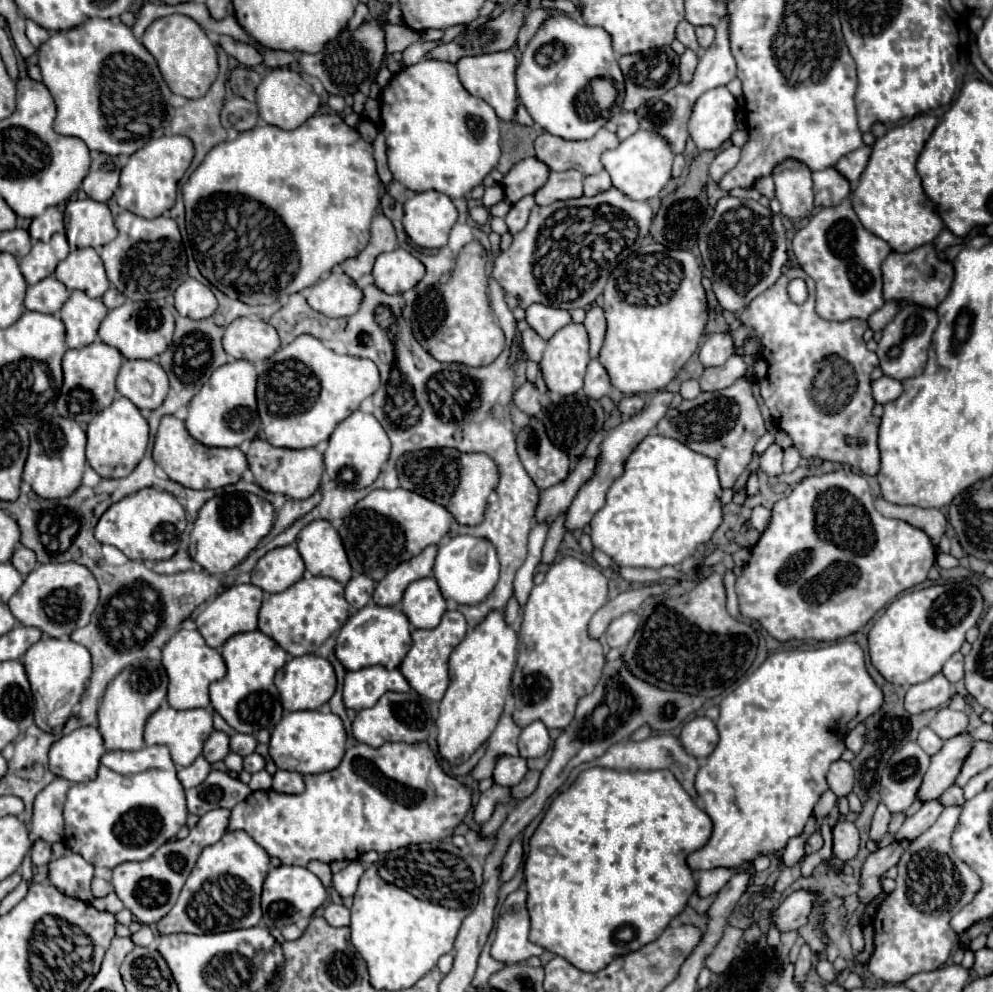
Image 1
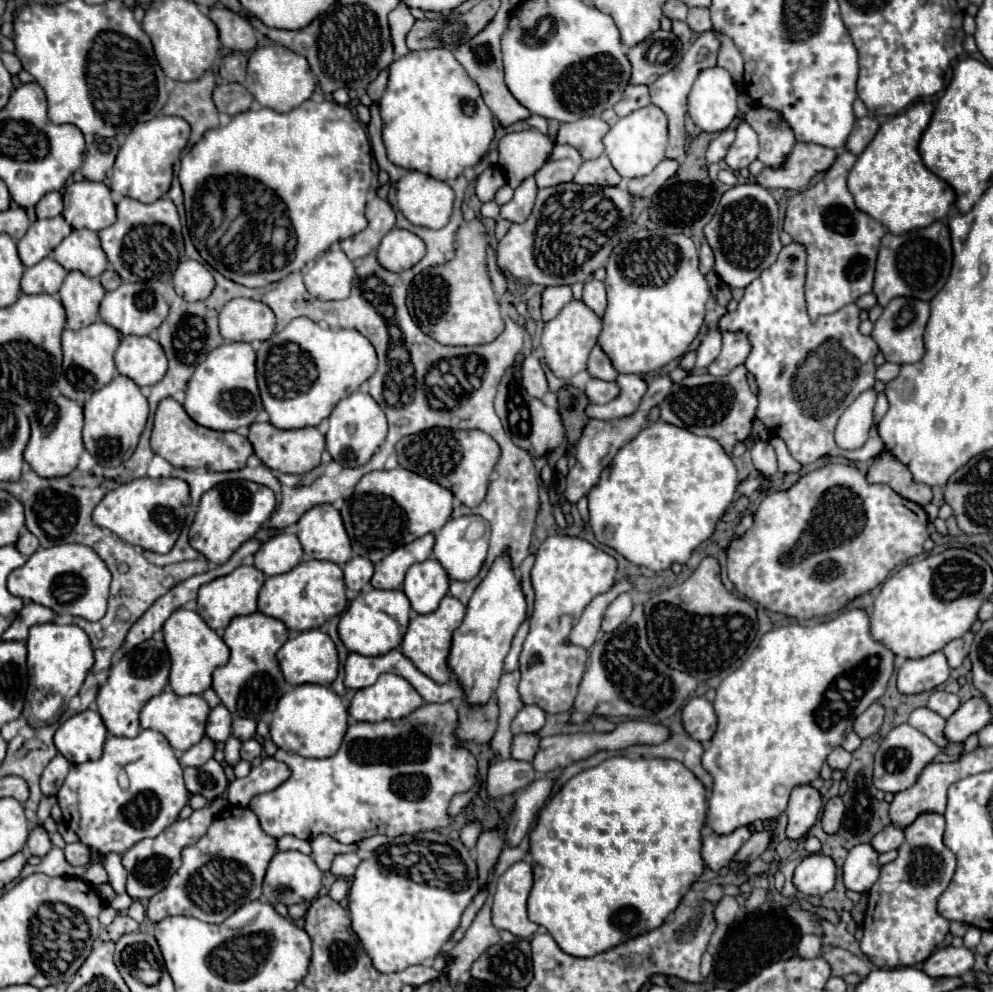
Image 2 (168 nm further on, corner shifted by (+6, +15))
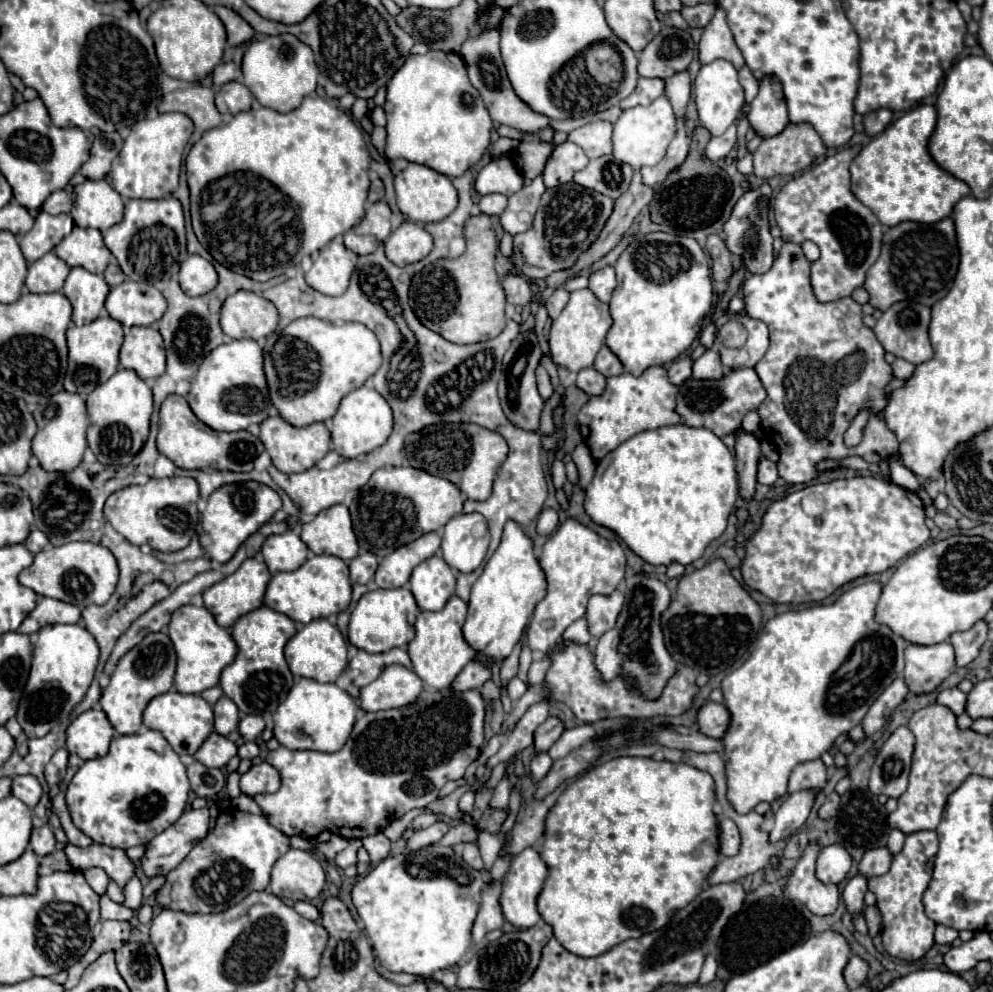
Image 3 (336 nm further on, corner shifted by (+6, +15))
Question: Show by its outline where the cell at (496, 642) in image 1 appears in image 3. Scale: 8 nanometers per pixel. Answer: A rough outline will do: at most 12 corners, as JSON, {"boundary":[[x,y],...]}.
{"boundary":[[508,520],[474,582],[464,638],[508,658],[544,594],[534,542]]}

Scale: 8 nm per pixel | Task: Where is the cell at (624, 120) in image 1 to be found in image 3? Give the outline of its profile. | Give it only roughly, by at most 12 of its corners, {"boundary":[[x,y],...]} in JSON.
{"boundary":[[640,78],[620,108],[650,104],[664,92],[662,78]]}

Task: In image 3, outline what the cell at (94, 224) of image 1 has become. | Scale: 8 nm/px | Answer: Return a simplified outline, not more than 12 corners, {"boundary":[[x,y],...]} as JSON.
{"boundary":[[106,180],[74,188],[70,216],[104,232],[124,216],[124,202]]}

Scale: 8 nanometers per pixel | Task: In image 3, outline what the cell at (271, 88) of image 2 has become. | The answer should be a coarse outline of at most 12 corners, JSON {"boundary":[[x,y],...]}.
{"boundary":[[294,34],[250,42],[246,88],[290,112],[316,90],[318,68]]}

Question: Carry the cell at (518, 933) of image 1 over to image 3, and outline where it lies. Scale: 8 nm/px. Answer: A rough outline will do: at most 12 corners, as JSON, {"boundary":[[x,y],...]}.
{"boundary":[[534,848],[512,860],[500,894],[516,928],[540,920],[536,898],[548,878]]}

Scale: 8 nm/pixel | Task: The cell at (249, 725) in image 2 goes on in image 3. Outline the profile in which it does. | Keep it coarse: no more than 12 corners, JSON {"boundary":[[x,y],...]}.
{"boundary":[[248,714],[238,732],[244,740],[256,740],[264,730],[262,716]]}

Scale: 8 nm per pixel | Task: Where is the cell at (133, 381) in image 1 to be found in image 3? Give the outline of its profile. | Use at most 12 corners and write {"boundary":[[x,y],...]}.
{"boundary":[[128,328],[120,364],[144,380],[164,374],[160,332]]}

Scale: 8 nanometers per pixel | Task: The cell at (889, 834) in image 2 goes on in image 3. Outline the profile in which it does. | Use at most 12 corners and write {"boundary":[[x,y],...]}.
{"boundary":[[874,848],[860,860],[858,872],[866,878],[890,870],[888,848]]}

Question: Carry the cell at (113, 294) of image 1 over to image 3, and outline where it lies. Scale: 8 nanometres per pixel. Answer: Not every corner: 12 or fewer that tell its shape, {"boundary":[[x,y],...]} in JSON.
{"boundary":[[112,260],[104,278],[110,286],[118,286],[126,280],[120,266]]}

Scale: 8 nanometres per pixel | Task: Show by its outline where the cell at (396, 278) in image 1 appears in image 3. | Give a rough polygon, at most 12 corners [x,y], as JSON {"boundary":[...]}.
{"boundary":[[418,222],[400,224],[386,256],[408,266],[428,256],[432,236]]}

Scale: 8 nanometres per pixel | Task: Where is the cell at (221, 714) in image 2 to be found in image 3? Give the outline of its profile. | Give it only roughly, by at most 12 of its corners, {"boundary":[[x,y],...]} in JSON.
{"boundary":[[228,696],[214,704],[214,730],[228,736],[240,722],[238,706]]}

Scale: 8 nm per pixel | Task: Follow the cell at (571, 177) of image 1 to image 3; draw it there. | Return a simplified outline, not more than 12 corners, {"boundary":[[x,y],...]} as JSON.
{"boundary":[[558,144],[544,168],[546,188],[572,180],[588,164],[584,150]]}

